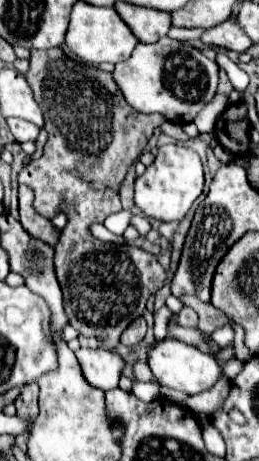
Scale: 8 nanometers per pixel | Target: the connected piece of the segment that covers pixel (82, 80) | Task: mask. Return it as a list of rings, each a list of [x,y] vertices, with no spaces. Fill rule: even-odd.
[[[55,47],[49,51],[31,49],[29,63],[31,65],[29,65],[29,71],[25,73],[25,79],[31,85],[35,101],[43,111],[49,139],[43,145],[43,155],[35,161],[29,161],[23,167],[23,171],[19,173],[19,183],[29,185],[33,189],[33,205],[41,215],[48,218],[49,211],[54,209],[63,209],[69,215],[67,233],[61,233],[59,243],[55,245],[55,273],[65,295],[63,297],[65,313],[69,317],[69,323],[81,335],[97,337],[109,349],[115,349],[127,325],[145,313],[145,303],[149,293],[157,293],[159,287],[163,287],[165,269],[149,251],[143,251],[133,245],[103,243],[93,239],[89,233],[89,225],[103,223],[107,215],[121,211],[119,187],[125,179],[125,173],[133,165],[133,161],[143,153],[153,131],[159,125],[163,125],[167,119],[157,113],[143,115],[131,109],[131,105],[127,105],[123,93],[119,91],[117,83],[113,81],[111,73],[105,73],[93,65],[85,65],[81,61],[67,57],[61,47]]]

